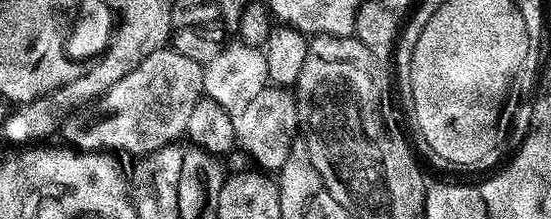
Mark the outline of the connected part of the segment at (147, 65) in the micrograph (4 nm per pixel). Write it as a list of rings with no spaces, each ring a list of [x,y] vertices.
[[[172,46],[156,50],[97,101],[94,121],[71,118],[62,125],[61,135],[66,135],[67,145],[80,150],[131,152],[138,156],[134,158],[158,152],[165,144],[181,141],[186,136],[188,117],[204,95],[202,70],[203,65],[184,58]]]

